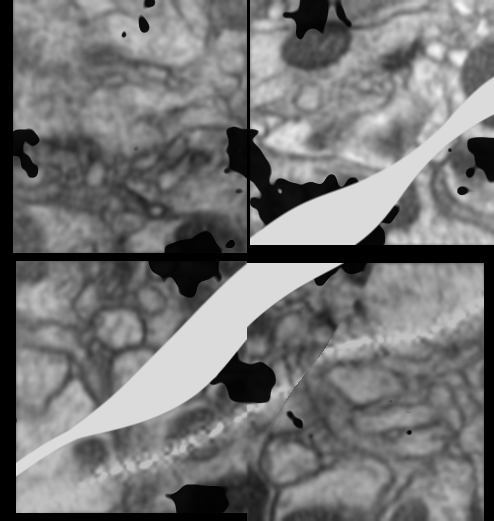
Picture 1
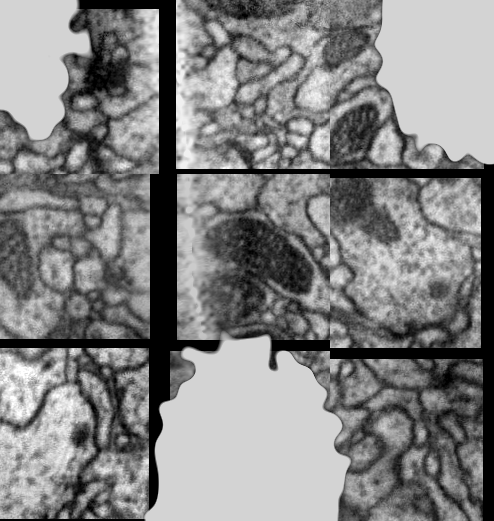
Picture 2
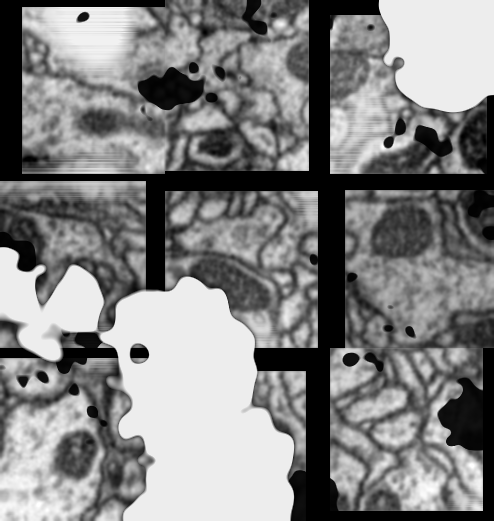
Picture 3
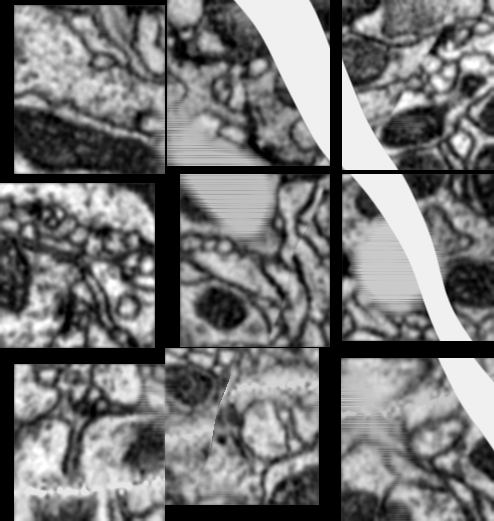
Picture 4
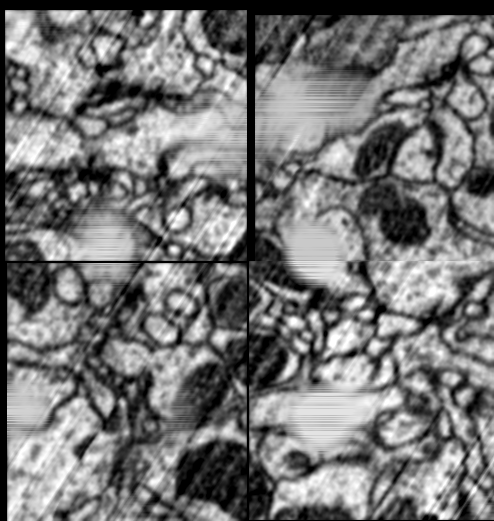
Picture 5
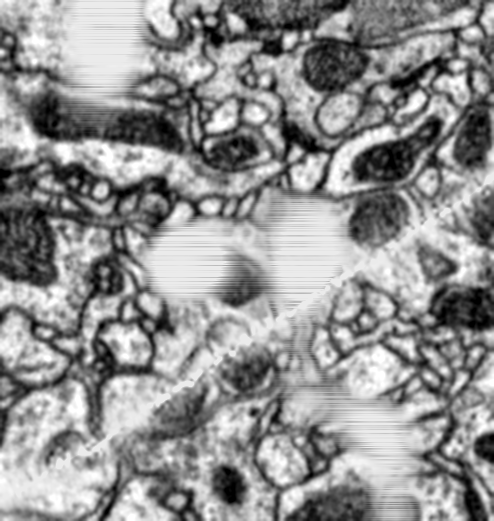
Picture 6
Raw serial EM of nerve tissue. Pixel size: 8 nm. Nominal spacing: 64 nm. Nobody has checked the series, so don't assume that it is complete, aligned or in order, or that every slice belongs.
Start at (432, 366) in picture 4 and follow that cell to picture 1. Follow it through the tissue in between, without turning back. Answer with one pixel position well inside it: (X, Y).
(473, 373)

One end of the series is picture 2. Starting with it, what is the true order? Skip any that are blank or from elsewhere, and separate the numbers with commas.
2, 5, 1, 3, 6, 4

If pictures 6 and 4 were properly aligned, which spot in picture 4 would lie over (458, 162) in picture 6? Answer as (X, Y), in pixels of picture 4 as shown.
(491, 123)

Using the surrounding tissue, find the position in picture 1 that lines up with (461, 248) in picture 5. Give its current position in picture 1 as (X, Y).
(452, 231)

